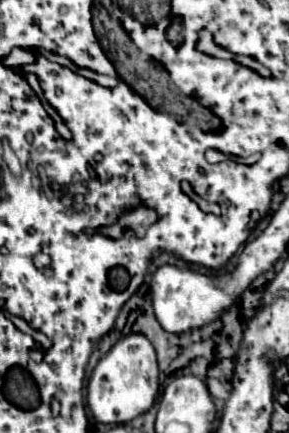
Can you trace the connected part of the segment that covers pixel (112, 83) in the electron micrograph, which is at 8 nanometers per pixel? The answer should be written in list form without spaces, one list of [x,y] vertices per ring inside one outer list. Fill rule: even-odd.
[[[78,68],[76,72],[84,76],[85,78],[94,81],[104,87],[114,88],[119,83],[119,79],[117,77],[111,77],[108,75],[99,74],[90,69]]]

